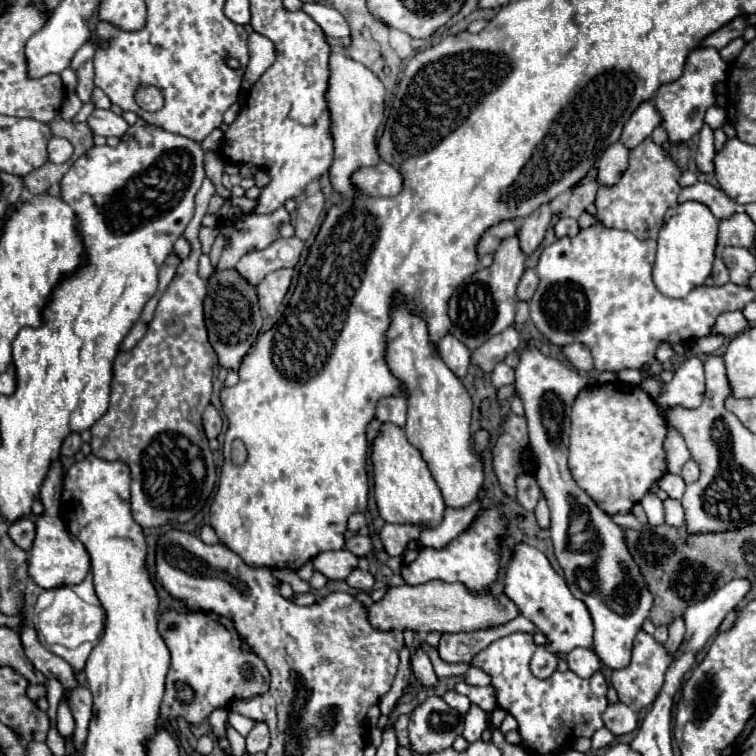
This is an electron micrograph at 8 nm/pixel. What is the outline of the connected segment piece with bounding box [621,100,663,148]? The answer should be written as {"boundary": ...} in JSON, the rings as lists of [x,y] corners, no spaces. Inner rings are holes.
{"boundary":[[[653,100],[641,102],[639,108],[633,112],[633,116],[629,118],[629,122],[623,128],[621,134],[621,142],[627,148],[635,148],[637,144],[641,144],[647,136],[651,136],[651,132],[663,122],[663,116],[657,112]]]}

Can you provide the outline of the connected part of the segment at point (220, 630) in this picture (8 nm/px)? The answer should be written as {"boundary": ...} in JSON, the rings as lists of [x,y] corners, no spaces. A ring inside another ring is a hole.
{"boundary":[[[173,608],[165,610],[163,614],[157,616],[157,630],[163,638],[163,642],[167,644],[169,652],[171,652],[171,666],[169,666],[169,674],[167,674],[167,682],[165,682],[165,696],[163,696],[163,704],[161,704],[161,720],[173,720],[173,718],[183,718],[187,724],[191,726],[201,726],[201,722],[205,718],[209,718],[209,714],[217,708],[227,708],[233,700],[249,700],[253,696],[261,696],[269,690],[269,670],[265,666],[265,662],[261,658],[257,658],[257,654],[243,650],[243,642],[233,626],[233,622],[219,618],[213,612],[187,612],[181,614]],[[171,624],[177,624],[177,630],[167,630]],[[241,664],[253,664],[253,676],[245,678],[241,674]],[[183,680],[187,682],[193,692],[195,692],[195,700],[191,704],[181,704],[175,696],[175,682]]]}

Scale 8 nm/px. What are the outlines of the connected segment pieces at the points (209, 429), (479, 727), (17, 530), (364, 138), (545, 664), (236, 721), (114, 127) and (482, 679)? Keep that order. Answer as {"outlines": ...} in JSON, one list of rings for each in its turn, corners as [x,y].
{"outlines":[[[[209,404],[203,412],[203,430],[205,430],[207,438],[217,438],[221,432],[221,426],[223,426],[223,422],[221,422],[219,412],[215,410],[213,404]]],[[[471,706],[471,710],[467,712],[465,716],[465,732],[463,732],[463,738],[473,744],[477,740],[481,740],[481,734],[483,730],[487,728],[487,712],[483,712],[479,706]]],[[[21,518],[17,522],[13,522],[9,526],[9,536],[13,538],[13,542],[23,548],[23,550],[29,550],[33,546],[33,540],[35,540],[35,524],[33,520],[29,518]]],[[[331,52],[329,56],[329,88],[325,92],[327,108],[329,108],[329,134],[333,138],[335,146],[335,158],[329,170],[331,184],[337,192],[355,196],[355,190],[351,186],[351,174],[357,168],[373,166],[379,162],[375,134],[383,120],[383,98],[385,98],[385,86],[381,80],[365,68],[361,62],[355,62],[349,56],[343,56],[341,52]]],[[[537,646],[531,658],[531,672],[537,678],[549,678],[557,670],[557,656],[549,652],[545,646]]],[[[229,712],[229,724],[231,724],[231,726],[233,726],[241,736],[247,736],[255,722],[253,722],[251,718],[245,718],[245,716],[237,714],[237,712]]],[[[95,110],[95,112],[89,116],[87,124],[91,126],[91,130],[93,130],[95,134],[105,136],[105,138],[109,138],[109,136],[123,138],[125,132],[129,130],[129,124],[127,124],[121,116],[113,114],[111,110]]],[[[470,666],[465,674],[465,682],[470,685],[484,687],[490,685],[491,677],[481,669]]]]}

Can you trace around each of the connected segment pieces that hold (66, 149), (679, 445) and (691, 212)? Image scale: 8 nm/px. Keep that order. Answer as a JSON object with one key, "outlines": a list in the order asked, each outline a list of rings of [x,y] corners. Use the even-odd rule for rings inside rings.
{"outlines":[[[[53,136],[53,138],[49,140],[47,150],[49,150],[49,160],[55,162],[55,164],[67,162],[67,160],[71,158],[71,154],[73,154],[73,146],[69,144],[69,140],[57,138],[57,136]]],[[[667,428],[667,438],[665,438],[665,454],[667,454],[667,470],[671,474],[679,474],[683,464],[691,458],[683,436],[675,428]]],[[[683,202],[683,204],[670,208],[666,212],[665,224],[657,238],[657,260],[655,260],[655,268],[653,268],[655,286],[669,298],[687,296],[695,286],[701,286],[705,282],[705,278],[711,274],[713,260],[715,260],[715,244],[717,244],[717,220],[705,204]]]]}

